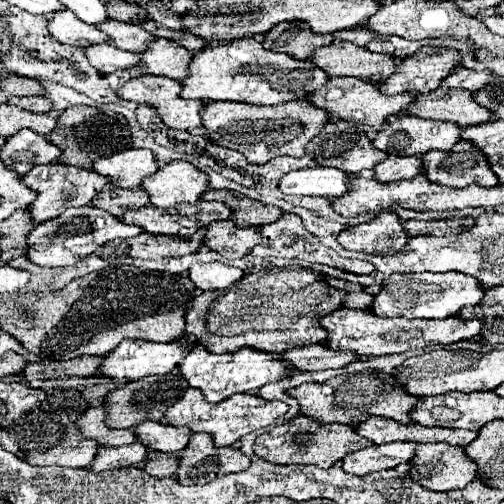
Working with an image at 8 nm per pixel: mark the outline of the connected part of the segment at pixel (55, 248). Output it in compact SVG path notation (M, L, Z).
M94 206L68 208L54 220L38 224L28 236L28 258L40 266L76 266L82 258L100 252L104 244L116 238L132 238L142 234L140 226L128 226L120 222L120 218L108 214L106 210Z

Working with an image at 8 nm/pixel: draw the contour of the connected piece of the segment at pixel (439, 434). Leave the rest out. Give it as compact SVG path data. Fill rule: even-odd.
M372 416L362 422L358 434L372 440L374 444L388 444L388 442L446 442L452 446L468 446L478 432L474 430L454 430L454 428L426 428L420 424L400 424L396 420Z

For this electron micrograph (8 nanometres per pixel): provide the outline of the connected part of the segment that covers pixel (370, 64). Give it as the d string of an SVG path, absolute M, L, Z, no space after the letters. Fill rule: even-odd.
M336 42L326 48L318 48L312 62L326 70L328 76L356 76L370 82L380 82L392 76L402 58L376 54L354 42Z

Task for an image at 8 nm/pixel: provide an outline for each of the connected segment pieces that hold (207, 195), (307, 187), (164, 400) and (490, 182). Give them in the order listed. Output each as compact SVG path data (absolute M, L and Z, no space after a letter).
M206 190L202 194L204 200L216 200L216 202L224 202L226 206L230 206L234 210L232 222L236 222L238 226L264 226L264 224L272 224L278 218L282 218L282 210L276 206L268 206L262 204L258 200L252 200L240 192L234 190Z
M314 166L284 176L280 180L280 190L296 196L340 198L340 194L348 194L348 182L352 182L352 176L344 170Z
M174 370L170 374L162 374L162 376L148 376L148 378L142 378L136 382L128 382L126 386L112 390L106 396L106 402L108 402L106 424L110 428L132 428L146 420L160 422L164 418L168 406L174 406L174 402L178 402L184 396L184 390L188 390L188 384L184 382L184 378L180 378L178 370Z
M460 140L452 150L430 150L422 158L430 182L450 188L464 188L468 184L484 188L498 186L498 178L492 172L488 158L484 158L484 152L476 150L468 140Z

